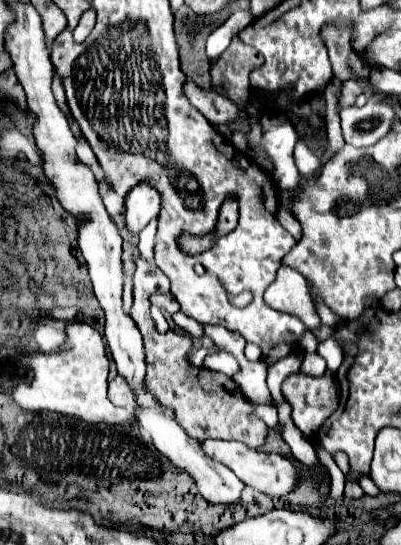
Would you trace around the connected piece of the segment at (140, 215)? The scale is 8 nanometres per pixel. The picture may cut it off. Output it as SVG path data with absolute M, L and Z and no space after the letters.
M139 182L127 198L127 228L141 232L161 210L161 194L149 182Z

